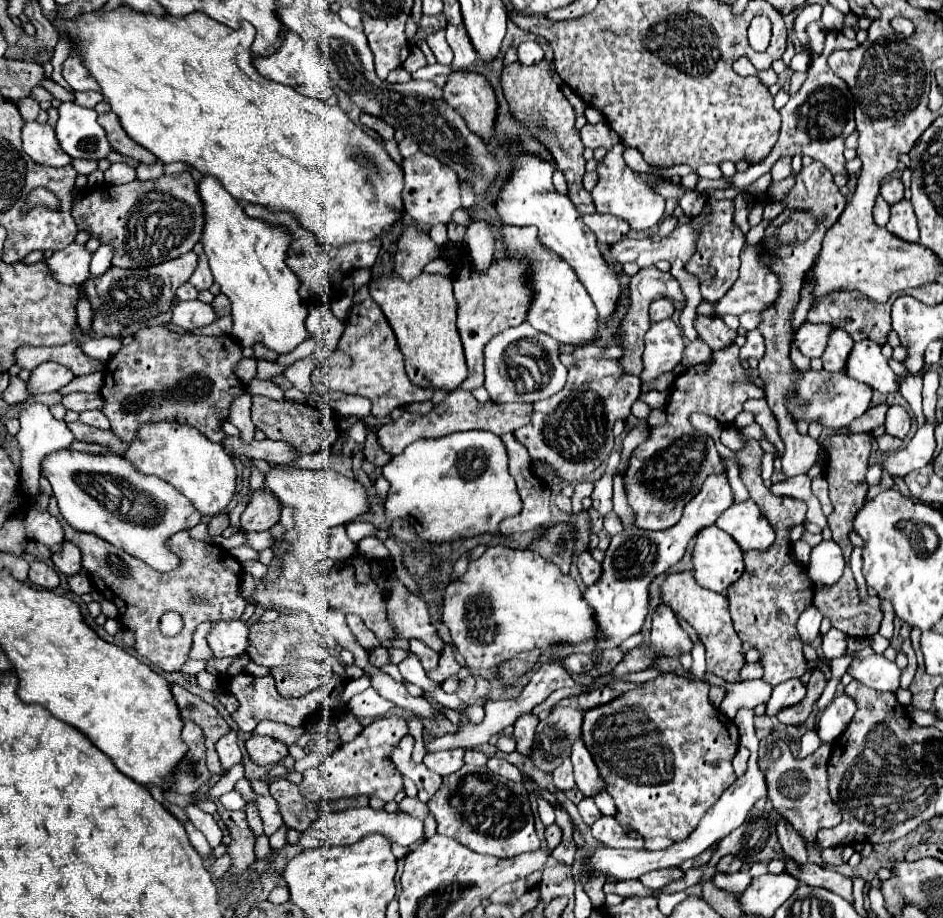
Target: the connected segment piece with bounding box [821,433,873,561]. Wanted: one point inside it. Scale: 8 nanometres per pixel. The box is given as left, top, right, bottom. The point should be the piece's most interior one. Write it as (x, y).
(847, 455)

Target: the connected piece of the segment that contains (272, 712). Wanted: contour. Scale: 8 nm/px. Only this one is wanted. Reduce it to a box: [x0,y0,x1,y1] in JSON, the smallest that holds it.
[223,673,347,731]

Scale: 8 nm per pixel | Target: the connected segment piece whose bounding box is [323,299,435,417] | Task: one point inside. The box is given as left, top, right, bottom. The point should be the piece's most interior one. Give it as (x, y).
(377, 371)

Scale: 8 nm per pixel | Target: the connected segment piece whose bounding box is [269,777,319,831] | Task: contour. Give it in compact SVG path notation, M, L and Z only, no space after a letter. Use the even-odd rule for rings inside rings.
M285 777L271 781L269 791L273 799L279 803L279 811L283 815L285 825L289 825L291 829L305 831L317 819L317 813L319 813L317 805L309 805L309 801L301 797L299 787L287 781Z

